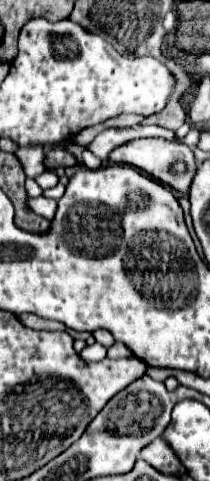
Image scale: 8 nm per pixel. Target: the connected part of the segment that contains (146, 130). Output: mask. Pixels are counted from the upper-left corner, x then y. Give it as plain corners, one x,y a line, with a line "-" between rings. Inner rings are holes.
133,126
133,128
117,128
117,130
109,128
101,132
87,148
101,160
107,160
111,150
115,150
117,146
135,138
151,138
151,136
161,136
161,138
171,140
171,130
161,128
161,126

